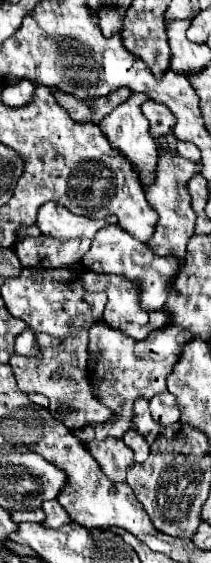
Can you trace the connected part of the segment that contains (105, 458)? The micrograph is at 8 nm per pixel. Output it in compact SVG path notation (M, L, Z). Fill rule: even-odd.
M105 438L101 442L91 442L89 452L93 458L97 458L101 470L111 478L113 482L125 480L125 470L133 464L133 450L127 448L117 438Z

